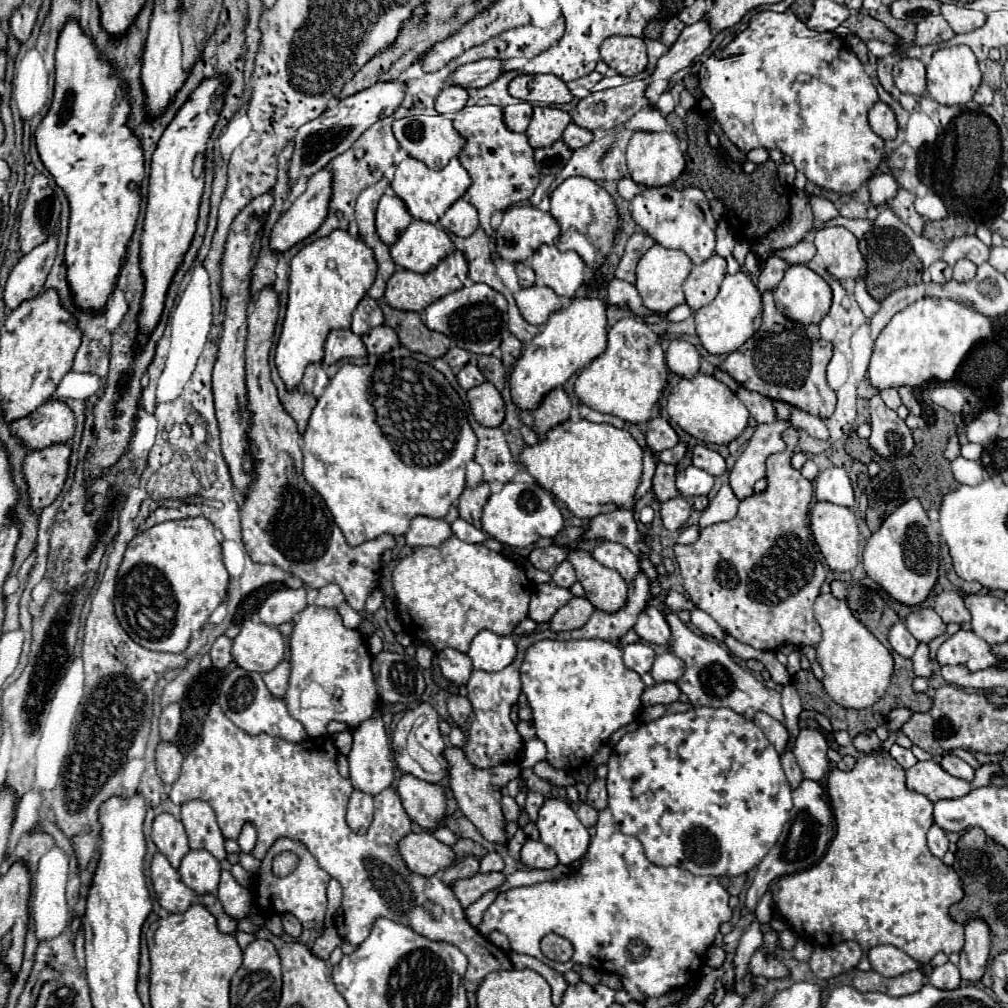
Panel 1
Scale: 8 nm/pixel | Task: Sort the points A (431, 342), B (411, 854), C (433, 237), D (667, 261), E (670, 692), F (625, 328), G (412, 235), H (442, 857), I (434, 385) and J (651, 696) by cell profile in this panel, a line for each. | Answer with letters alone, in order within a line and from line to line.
A
B H
C G
D
E J
F
I

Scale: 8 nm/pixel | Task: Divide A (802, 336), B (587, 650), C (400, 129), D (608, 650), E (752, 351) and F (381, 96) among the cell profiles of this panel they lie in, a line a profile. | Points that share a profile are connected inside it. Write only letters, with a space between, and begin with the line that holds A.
A E
B D
C
F

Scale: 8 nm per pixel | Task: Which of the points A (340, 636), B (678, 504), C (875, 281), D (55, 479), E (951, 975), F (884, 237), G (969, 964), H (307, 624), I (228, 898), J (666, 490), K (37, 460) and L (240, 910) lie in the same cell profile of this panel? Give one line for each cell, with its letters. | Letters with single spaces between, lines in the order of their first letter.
A H
B
C F
D K
E
G
I L
J

